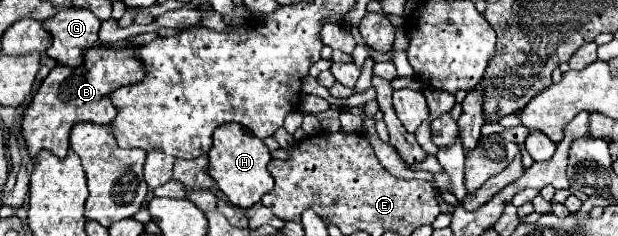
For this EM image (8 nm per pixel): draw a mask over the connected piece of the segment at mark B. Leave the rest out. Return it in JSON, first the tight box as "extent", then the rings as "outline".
{"extent":[23,42,145,158],"outline":[[[97,42],[85,52],[85,62],[81,66],[69,68],[65,64],[57,64],[49,72],[23,116],[23,138],[27,142],[31,158],[41,148],[47,148],[61,158],[67,154],[67,142],[73,124],[109,124],[117,116],[111,94],[121,86],[137,84],[145,78],[145,64],[139,58],[137,50],[139,46],[135,44],[127,44],[125,48],[113,48],[109,44]]]}

